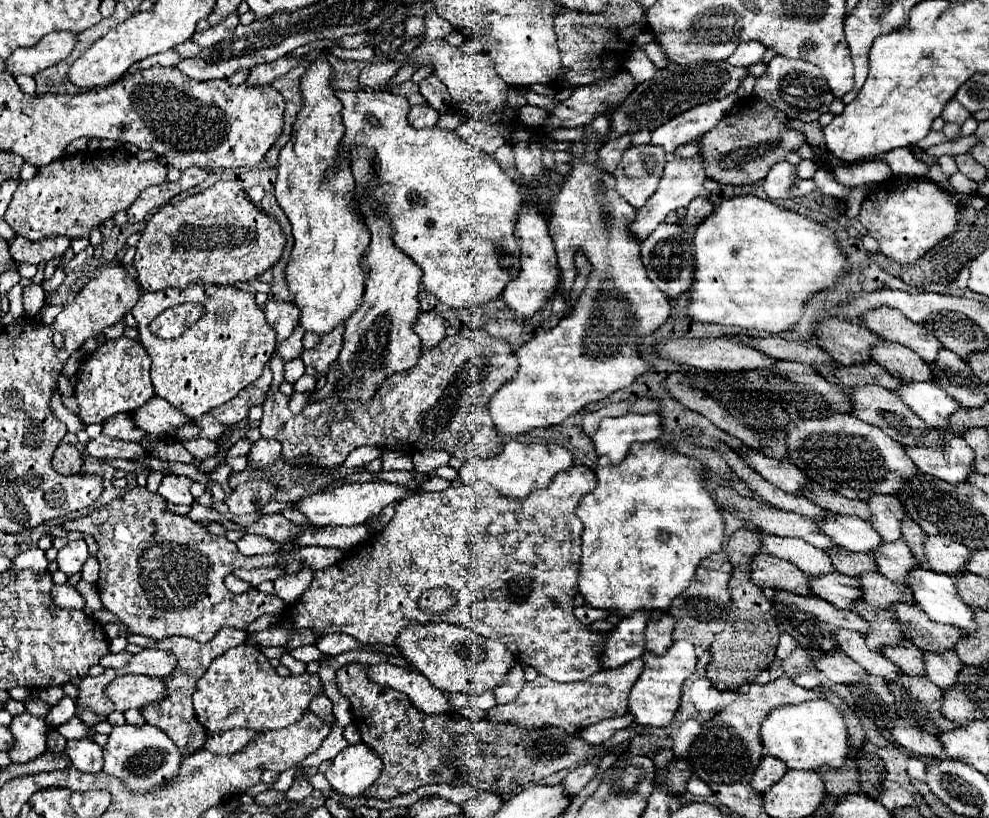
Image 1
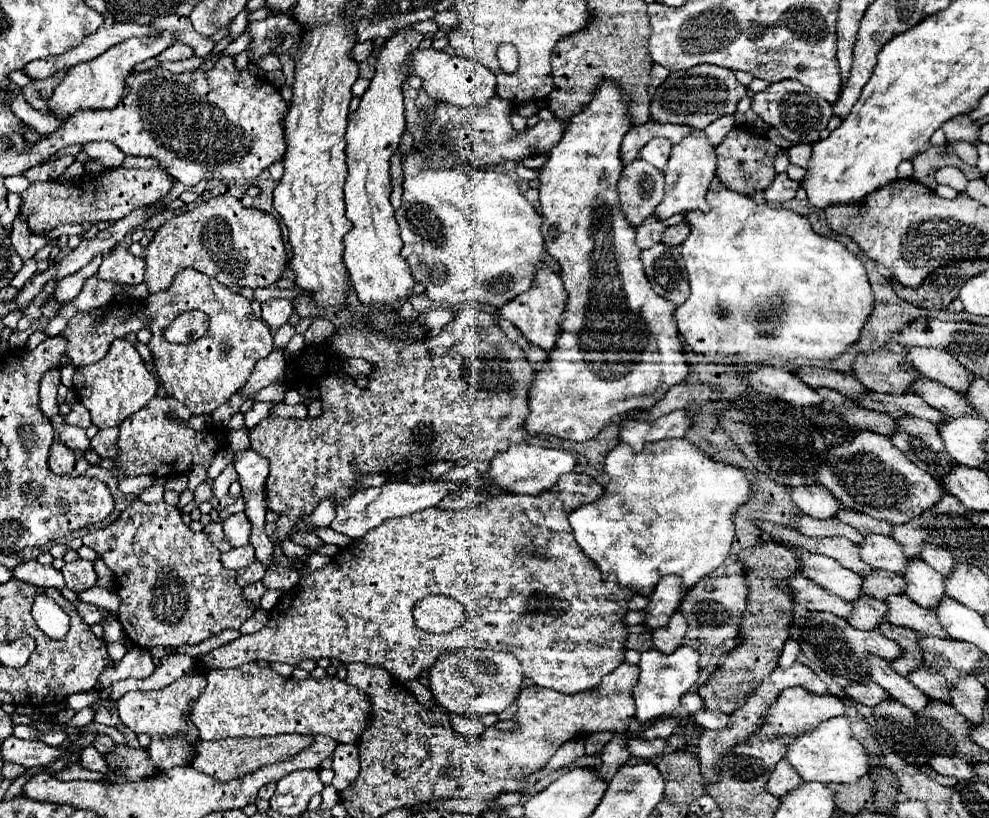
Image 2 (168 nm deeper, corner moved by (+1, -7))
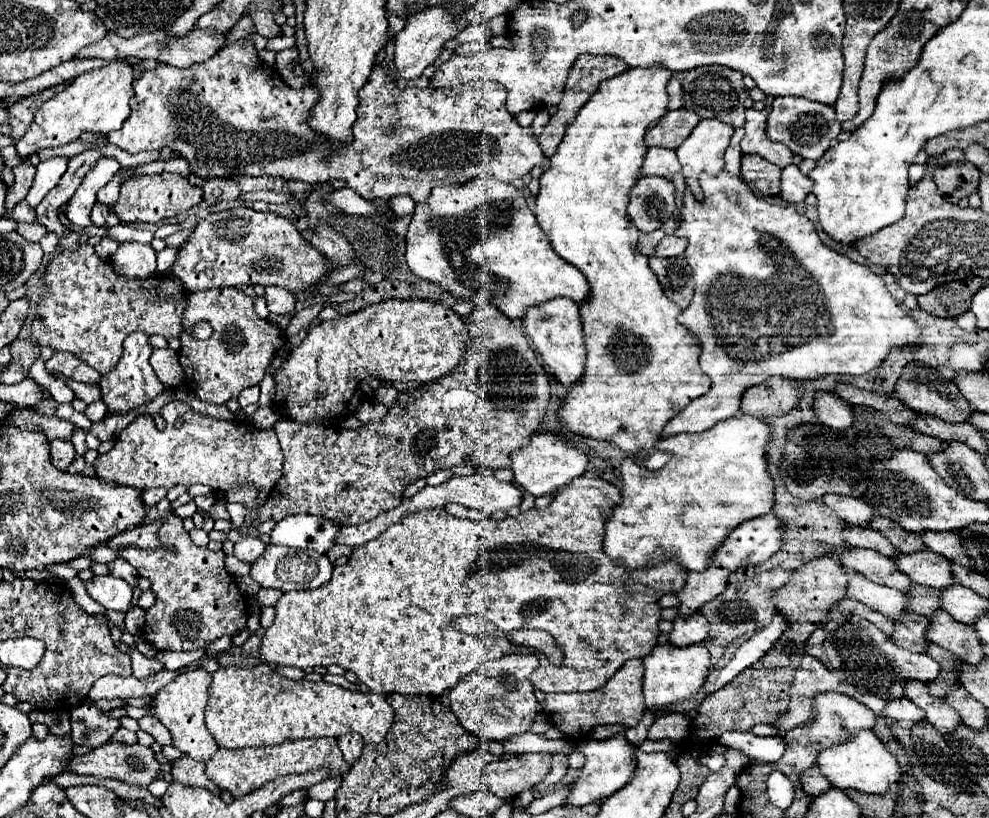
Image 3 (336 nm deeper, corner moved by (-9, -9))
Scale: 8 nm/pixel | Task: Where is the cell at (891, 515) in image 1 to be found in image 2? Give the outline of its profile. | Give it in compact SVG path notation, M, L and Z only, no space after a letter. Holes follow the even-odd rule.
M909 520L909 524L895 524L891 538L897 540L909 558L917 558L923 542L927 540L927 530L919 524L919 520Z

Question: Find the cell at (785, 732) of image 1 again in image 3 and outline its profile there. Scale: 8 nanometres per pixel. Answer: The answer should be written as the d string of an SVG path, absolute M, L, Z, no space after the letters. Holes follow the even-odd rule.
M863 730L857 734L855 740L823 750L817 756L817 766L821 768L821 772L829 778L833 786L841 790L853 788L865 794L885 794L891 784L901 780L901 774L903 774L895 756L887 750L887 746L871 730Z

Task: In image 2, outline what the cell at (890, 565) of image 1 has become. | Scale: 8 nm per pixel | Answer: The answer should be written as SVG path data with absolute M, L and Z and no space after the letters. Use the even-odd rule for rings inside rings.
M911 558L909 568L905 568L901 576L905 578L907 584L903 594L923 608L933 608L939 602L939 598L945 594L943 574L935 572L919 558Z

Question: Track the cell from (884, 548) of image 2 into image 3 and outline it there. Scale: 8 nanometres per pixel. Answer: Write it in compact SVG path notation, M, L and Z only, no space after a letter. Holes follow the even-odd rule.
M931 550L913 552L913 554L899 554L893 556L897 568L907 574L915 584L931 586L943 590L943 586L953 586L953 572L951 562L943 558L941 554L935 554Z

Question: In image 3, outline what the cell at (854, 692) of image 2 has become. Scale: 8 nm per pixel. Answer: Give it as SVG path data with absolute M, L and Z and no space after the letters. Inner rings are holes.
M907 698L887 702L887 708L885 708L883 716L891 722L901 722L901 724L911 724L911 726L919 724L919 722L925 722L923 710L919 710L919 706L915 706Z

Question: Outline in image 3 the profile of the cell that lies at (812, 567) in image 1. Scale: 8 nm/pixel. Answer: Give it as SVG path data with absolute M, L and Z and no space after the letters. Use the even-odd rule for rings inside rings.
M849 572L847 576L849 576L849 590L847 590L849 598L863 602L871 610L881 612L883 616L893 620L899 620L909 612L905 592L899 592L889 586L879 586L855 572Z

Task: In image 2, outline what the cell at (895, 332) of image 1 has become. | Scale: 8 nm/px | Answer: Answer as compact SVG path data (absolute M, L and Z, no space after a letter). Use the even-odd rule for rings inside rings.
M905 346L905 356L923 376L937 380L957 392L967 392L971 382L971 372L965 366L961 366L947 350Z

